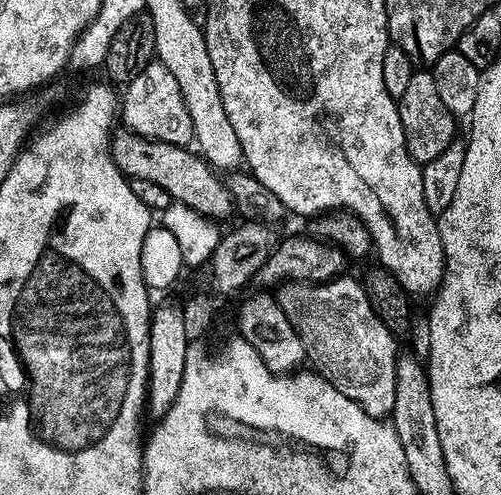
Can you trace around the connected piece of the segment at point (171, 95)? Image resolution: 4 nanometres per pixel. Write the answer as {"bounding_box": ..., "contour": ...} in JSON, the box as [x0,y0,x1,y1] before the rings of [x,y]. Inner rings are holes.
{"bounding_box":[124,61,194,145],"contour":[[[153,61],[134,79],[126,99],[124,95],[125,126],[142,137],[171,145],[186,145],[194,139],[194,126],[180,81],[162,61]]]}

